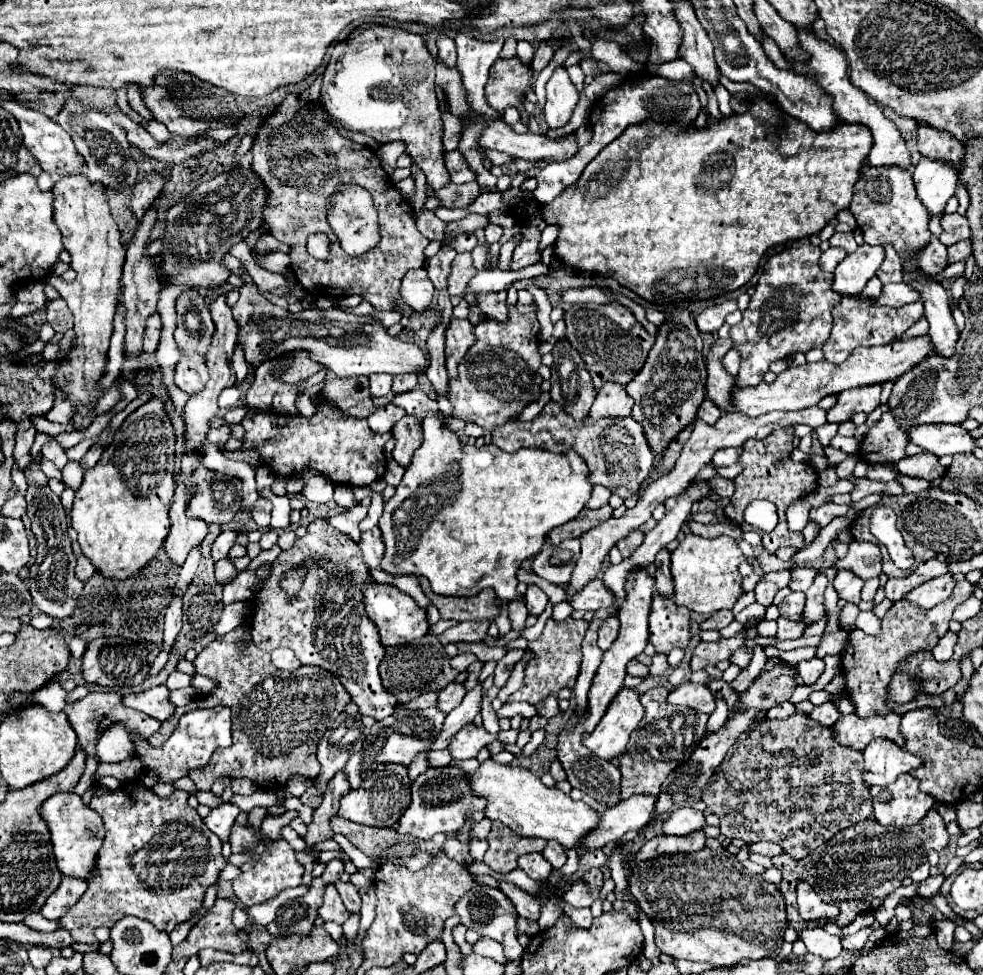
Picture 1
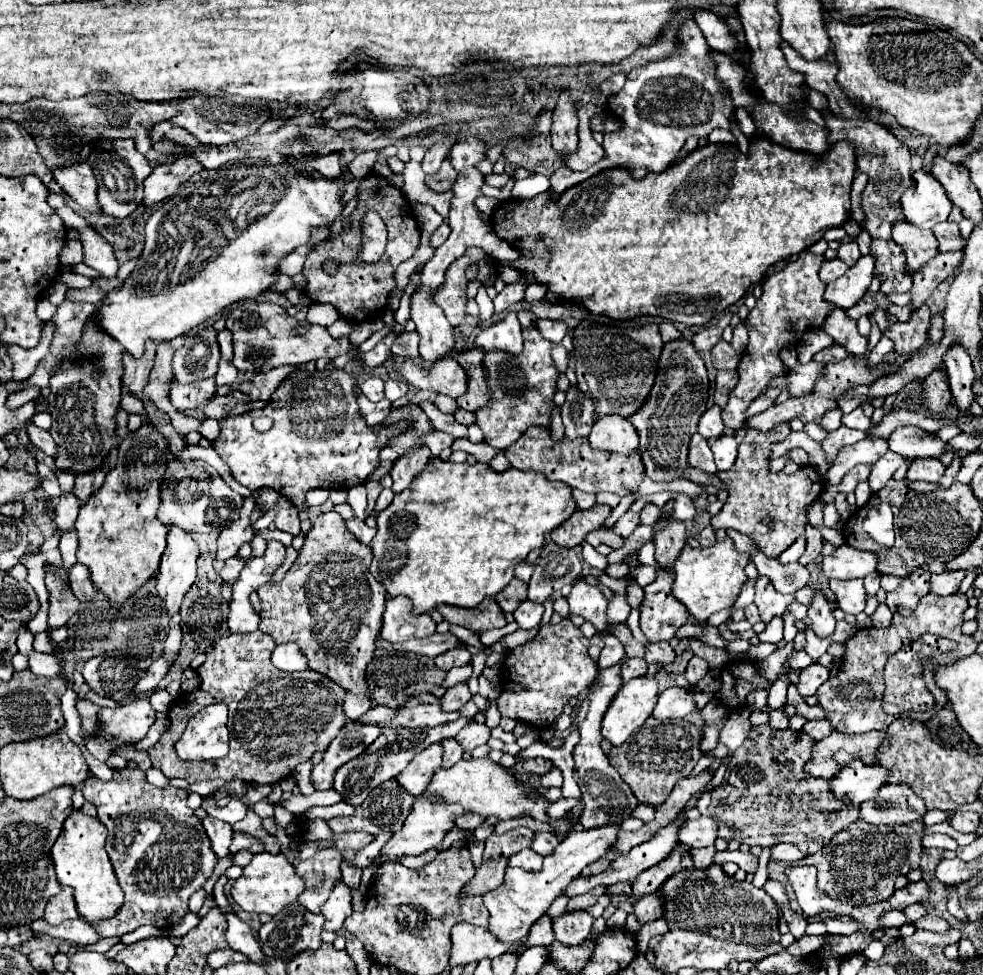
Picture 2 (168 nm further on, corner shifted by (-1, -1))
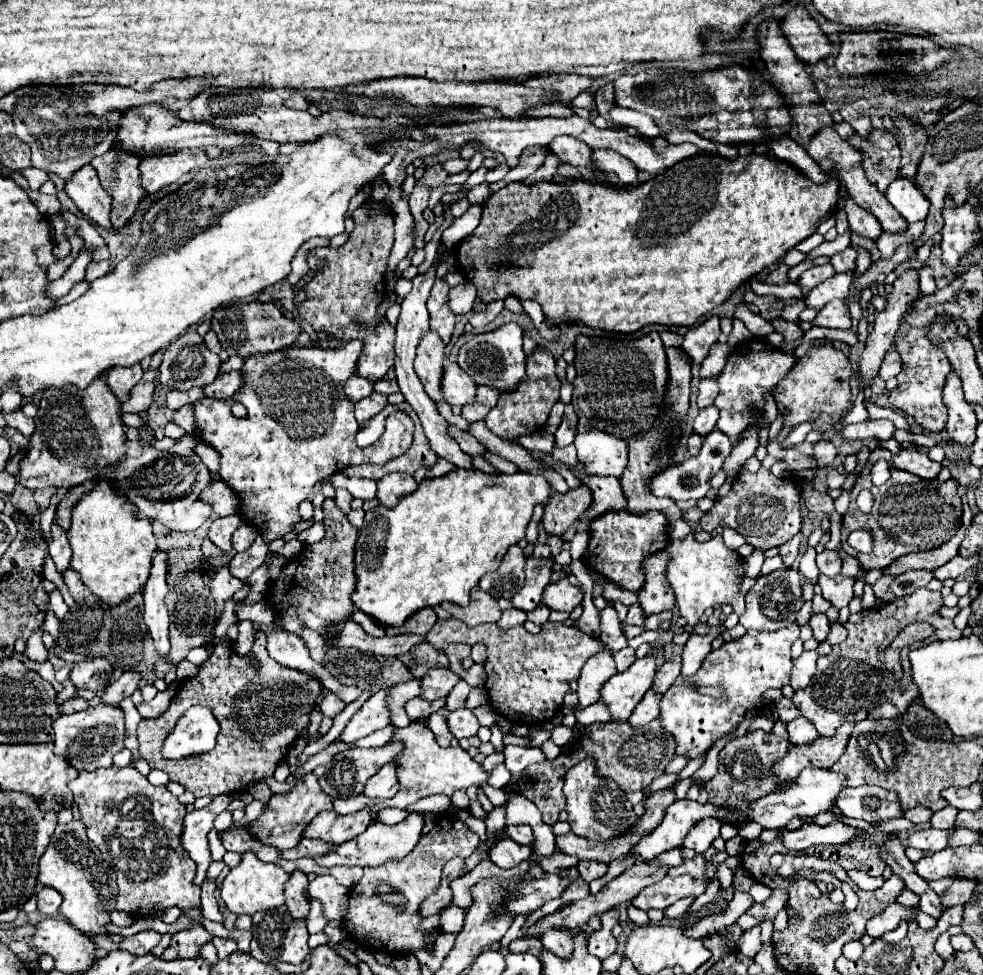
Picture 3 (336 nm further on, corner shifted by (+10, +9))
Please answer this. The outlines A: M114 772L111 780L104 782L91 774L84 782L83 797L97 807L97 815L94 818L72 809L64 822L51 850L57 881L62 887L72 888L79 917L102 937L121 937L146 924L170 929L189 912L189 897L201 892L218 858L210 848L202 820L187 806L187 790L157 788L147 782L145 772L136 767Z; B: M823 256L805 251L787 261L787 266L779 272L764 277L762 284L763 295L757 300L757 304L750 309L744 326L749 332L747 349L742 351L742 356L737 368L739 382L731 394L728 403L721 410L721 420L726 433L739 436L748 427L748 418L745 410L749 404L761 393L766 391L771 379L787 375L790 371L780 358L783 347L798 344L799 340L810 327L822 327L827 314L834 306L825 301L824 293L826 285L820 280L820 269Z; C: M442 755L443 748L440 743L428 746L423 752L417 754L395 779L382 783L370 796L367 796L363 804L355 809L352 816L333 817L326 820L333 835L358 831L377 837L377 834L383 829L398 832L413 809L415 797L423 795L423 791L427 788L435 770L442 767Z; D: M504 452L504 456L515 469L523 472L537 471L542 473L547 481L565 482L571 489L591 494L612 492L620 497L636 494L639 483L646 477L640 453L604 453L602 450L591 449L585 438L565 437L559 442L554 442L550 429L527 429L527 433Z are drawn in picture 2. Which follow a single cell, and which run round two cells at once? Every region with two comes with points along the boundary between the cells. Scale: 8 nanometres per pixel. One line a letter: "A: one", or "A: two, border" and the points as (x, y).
A: two, border (97, 817), (107, 832), (103, 847), (123, 893), (123, 900), (117, 913), (92, 925)
B: one
C: two, border (395, 779), (395, 782), (401, 788), (414, 797)
D: one

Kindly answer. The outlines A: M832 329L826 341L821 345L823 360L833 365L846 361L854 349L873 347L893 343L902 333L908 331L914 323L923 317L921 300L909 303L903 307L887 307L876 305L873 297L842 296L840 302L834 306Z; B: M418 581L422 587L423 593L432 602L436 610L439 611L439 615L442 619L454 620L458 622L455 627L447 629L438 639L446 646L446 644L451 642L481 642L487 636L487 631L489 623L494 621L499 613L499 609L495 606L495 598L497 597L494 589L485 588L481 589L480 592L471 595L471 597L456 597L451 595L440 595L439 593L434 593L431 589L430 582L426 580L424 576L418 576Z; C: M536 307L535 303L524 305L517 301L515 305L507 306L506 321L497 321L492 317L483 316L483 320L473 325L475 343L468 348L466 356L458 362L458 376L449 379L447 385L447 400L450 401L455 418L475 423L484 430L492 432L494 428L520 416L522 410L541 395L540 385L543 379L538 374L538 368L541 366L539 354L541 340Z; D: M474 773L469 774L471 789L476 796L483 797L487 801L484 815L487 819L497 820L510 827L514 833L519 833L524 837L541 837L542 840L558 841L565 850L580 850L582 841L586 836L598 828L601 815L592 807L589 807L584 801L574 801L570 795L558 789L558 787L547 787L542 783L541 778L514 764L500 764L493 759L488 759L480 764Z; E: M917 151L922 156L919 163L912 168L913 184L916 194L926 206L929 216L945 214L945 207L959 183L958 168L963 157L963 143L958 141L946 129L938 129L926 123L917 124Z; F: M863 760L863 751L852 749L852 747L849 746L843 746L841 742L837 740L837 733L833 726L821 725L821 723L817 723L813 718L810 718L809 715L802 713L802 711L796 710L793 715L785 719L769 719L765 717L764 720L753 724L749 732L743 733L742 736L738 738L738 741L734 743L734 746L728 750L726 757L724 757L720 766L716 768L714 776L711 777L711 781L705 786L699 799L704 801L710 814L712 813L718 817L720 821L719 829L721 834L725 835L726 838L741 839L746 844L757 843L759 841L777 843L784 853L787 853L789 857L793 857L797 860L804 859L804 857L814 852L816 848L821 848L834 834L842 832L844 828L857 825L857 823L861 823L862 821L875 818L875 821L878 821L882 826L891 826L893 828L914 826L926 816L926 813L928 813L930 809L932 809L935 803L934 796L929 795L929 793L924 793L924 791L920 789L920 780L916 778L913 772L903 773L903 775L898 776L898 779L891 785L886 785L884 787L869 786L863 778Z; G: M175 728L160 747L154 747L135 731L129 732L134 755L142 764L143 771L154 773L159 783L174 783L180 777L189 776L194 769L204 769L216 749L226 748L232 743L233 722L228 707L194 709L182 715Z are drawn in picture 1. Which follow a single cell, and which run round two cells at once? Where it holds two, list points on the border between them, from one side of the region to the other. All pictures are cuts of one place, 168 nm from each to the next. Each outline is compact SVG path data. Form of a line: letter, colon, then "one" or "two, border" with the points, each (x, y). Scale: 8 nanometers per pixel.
A: one
B: two, border (458, 622), (483, 619), (489, 622)
C: one
D: one
E: two, border (923, 156), (937, 157), (949, 161), (957, 167)
F: two, border (870, 786), (869, 795), (872, 803), (873, 817)
G: one

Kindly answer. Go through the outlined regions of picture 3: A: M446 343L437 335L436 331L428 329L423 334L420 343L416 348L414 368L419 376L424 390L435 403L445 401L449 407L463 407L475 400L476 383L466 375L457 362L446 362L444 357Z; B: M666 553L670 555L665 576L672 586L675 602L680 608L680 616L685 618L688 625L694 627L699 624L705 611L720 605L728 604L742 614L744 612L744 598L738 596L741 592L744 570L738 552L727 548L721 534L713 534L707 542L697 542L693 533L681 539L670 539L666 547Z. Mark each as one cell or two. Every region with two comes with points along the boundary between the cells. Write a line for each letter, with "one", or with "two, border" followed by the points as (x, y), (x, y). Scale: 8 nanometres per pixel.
A: two, border (446, 362), (442, 368), (440, 383), (444, 400)
B: one

